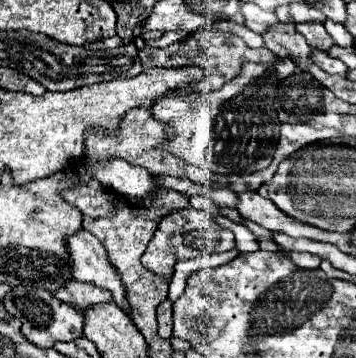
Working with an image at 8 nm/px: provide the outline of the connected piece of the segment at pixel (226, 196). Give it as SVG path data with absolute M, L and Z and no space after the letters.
M219 188L211 192L211 198L215 204L225 204L225 206L235 206L235 192L227 190L227 188Z

